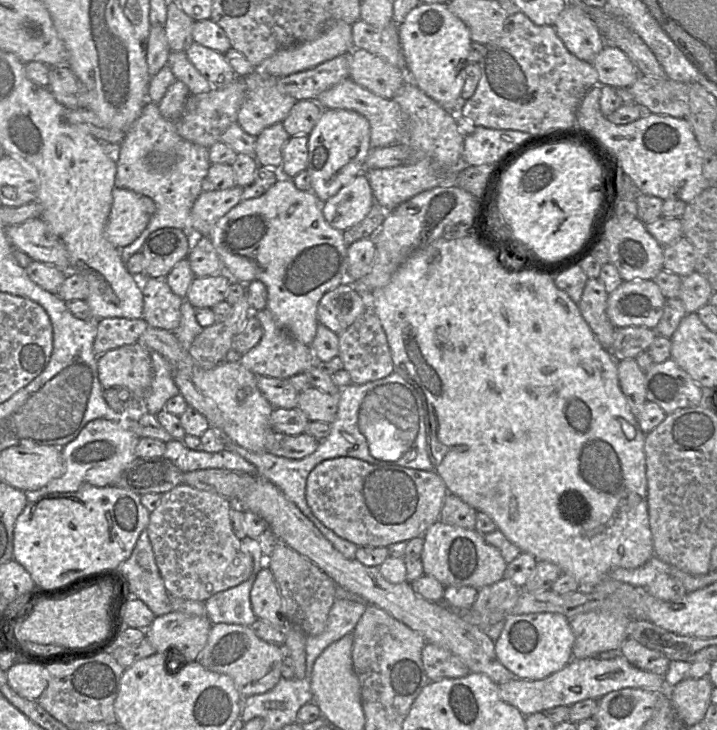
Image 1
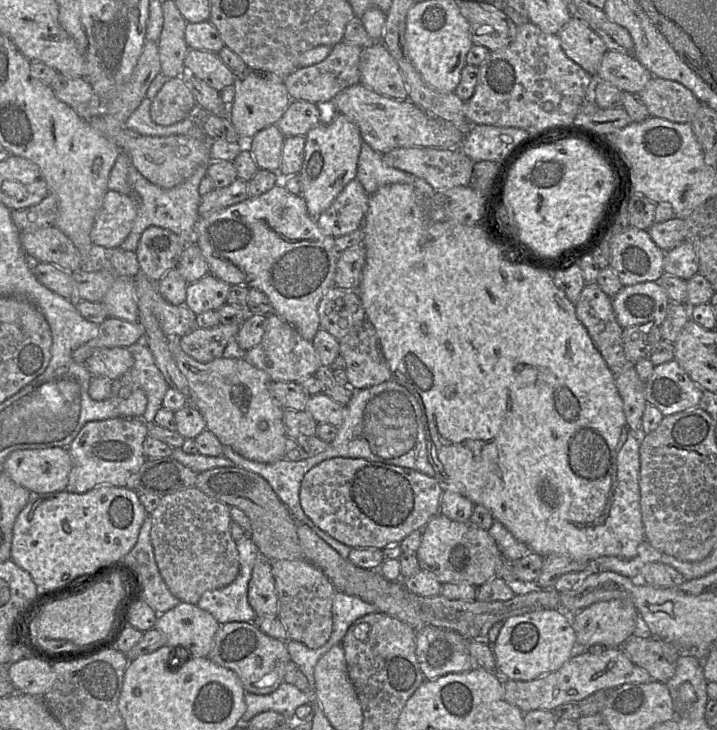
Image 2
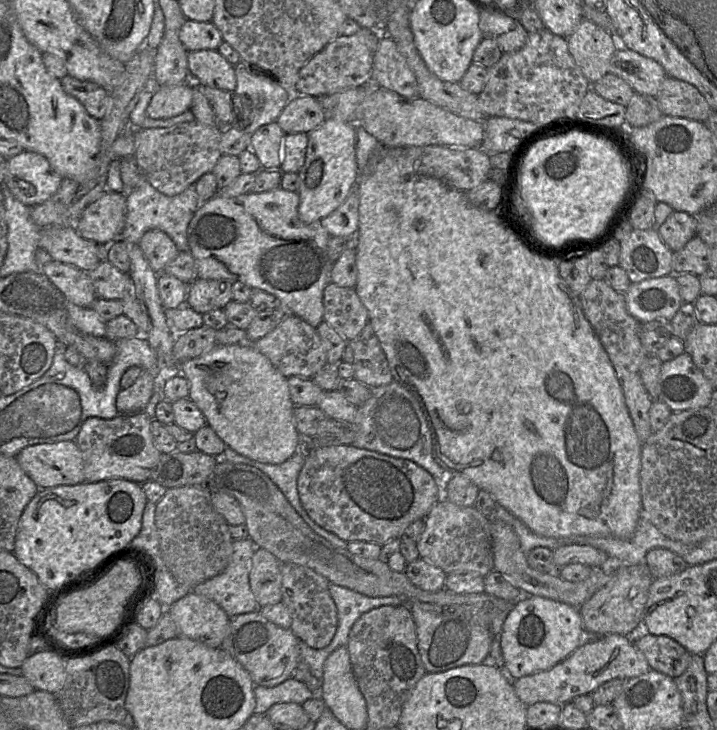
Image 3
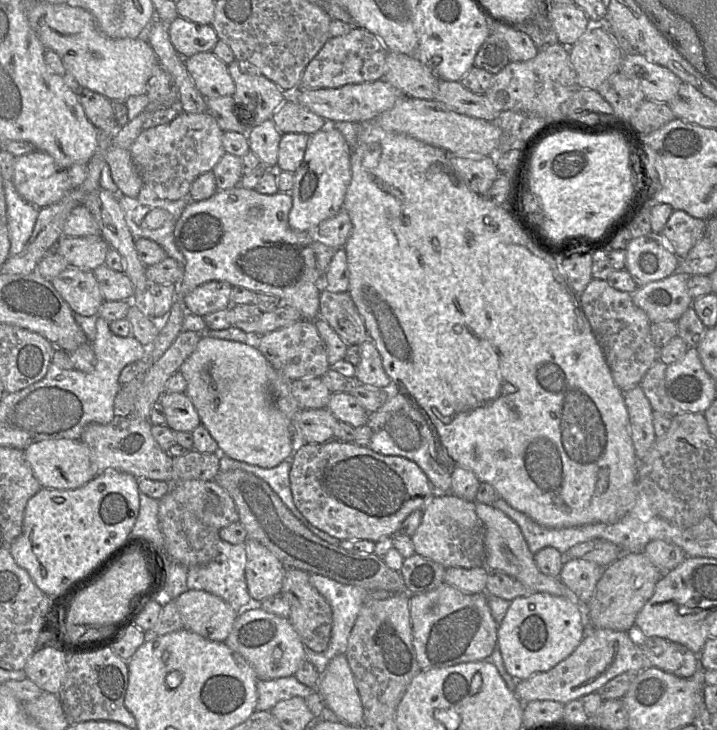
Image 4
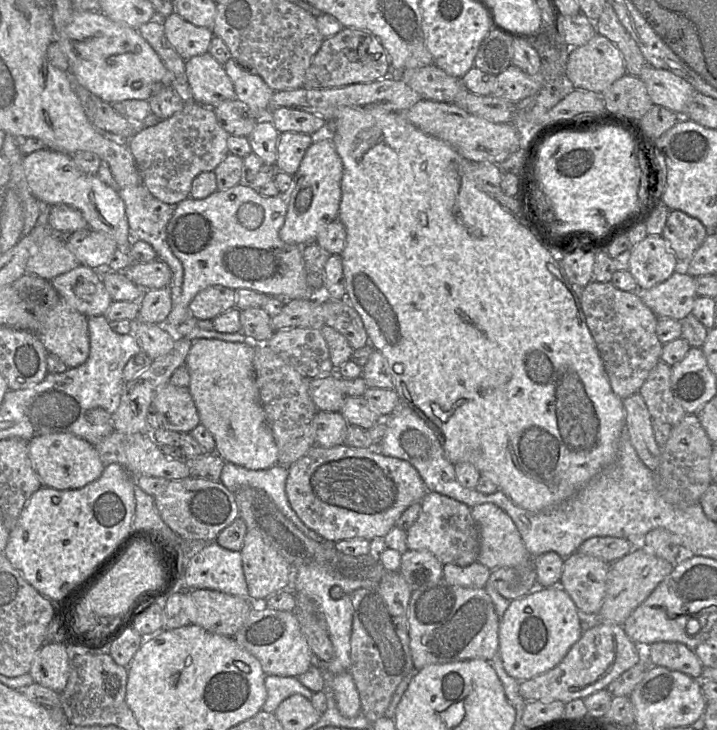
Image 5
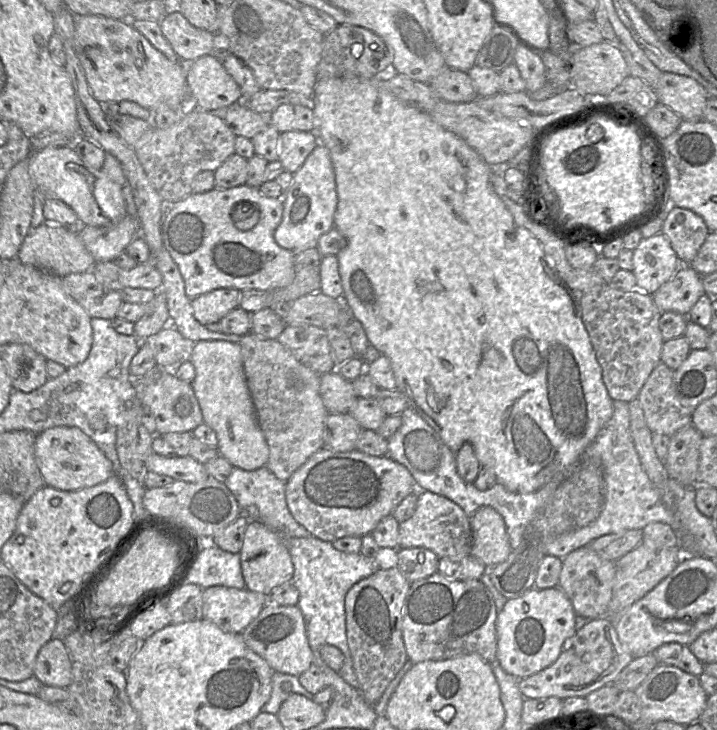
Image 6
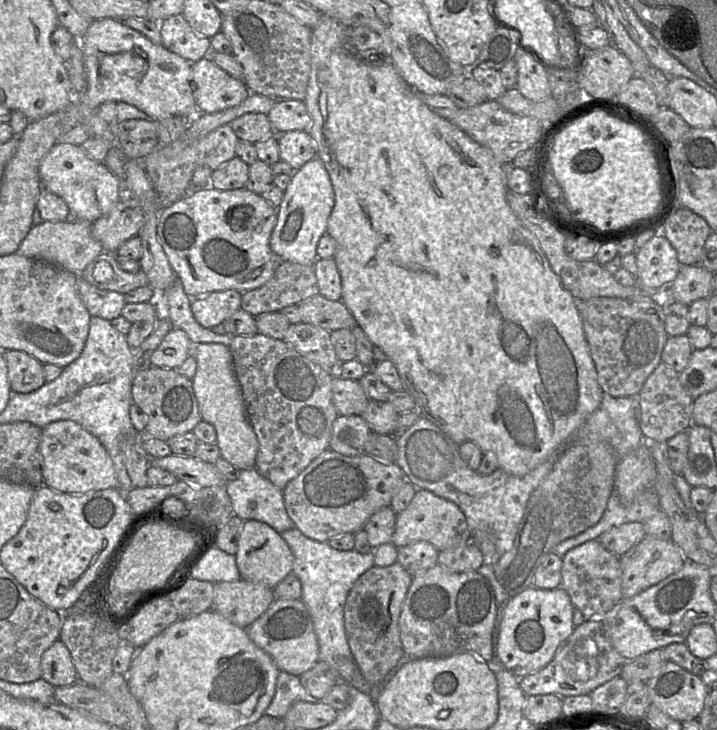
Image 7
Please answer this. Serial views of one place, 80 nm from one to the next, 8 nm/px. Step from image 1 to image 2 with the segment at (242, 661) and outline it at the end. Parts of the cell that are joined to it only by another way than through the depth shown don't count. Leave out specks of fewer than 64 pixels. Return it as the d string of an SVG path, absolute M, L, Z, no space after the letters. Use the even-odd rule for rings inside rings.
M253 622L221 624L207 657L234 672L245 692L254 694L270 694L275 691L284 682L285 668L291 660L287 643L266 635Z

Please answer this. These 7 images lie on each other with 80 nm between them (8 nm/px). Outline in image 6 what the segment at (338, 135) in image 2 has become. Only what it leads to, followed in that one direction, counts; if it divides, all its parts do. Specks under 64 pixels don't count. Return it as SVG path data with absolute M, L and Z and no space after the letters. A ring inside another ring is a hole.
M318 144L302 166L293 173L290 187L283 193L283 216L274 232L276 243L294 253L314 248L320 236L334 227L338 197L335 172L328 149Z

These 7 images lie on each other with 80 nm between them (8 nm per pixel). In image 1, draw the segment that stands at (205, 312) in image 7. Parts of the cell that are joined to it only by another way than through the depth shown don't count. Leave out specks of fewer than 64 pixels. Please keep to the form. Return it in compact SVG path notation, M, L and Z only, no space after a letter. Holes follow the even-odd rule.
M226 274L196 277L185 297L194 308L212 308L224 301L231 283Z

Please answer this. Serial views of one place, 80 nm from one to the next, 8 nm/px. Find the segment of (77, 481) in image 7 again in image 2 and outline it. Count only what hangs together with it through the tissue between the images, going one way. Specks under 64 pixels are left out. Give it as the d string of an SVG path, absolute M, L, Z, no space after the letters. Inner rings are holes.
M65 447L15 450L3 464L12 481L32 493L66 490L72 461Z

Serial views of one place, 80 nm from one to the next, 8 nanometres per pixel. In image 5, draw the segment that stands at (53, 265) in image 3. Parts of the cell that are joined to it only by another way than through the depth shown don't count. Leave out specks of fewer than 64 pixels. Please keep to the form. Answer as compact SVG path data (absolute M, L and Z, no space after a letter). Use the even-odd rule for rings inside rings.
M79 265L51 280L60 297L87 318L104 315L113 302L98 270Z

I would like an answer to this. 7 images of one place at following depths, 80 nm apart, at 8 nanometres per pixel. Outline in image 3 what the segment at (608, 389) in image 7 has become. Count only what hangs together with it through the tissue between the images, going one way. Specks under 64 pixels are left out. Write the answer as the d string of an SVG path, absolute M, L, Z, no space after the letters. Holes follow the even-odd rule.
M591 279L579 295L579 300L585 318L599 338L618 377L621 379L625 374L639 373L642 362L649 354L639 338L640 322L628 312L624 293L615 291L604 279Z

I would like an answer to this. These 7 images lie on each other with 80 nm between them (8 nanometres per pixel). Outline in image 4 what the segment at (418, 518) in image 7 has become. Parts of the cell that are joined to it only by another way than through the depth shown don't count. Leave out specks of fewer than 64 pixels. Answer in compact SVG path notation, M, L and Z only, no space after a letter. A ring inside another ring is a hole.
M436 493L422 511L422 520L411 536L415 553L447 568L486 567L484 527L476 514L475 504L452 494Z

